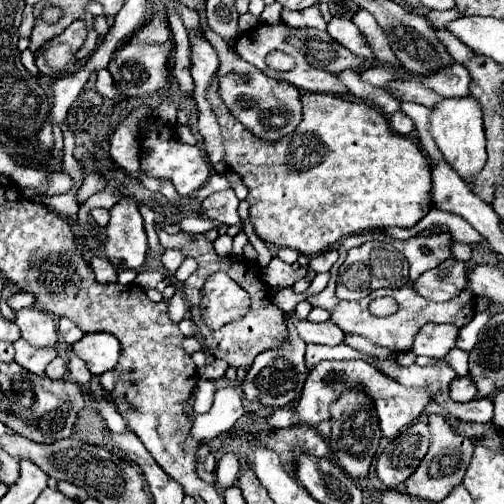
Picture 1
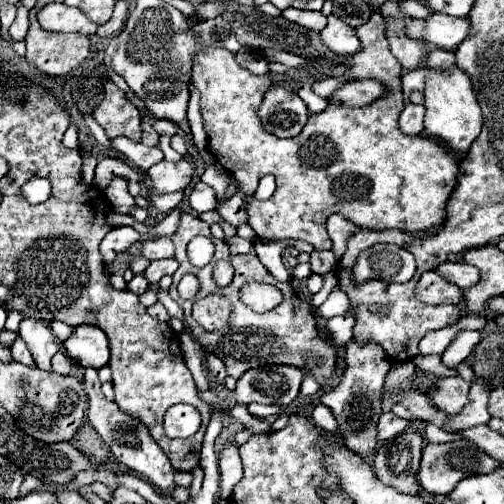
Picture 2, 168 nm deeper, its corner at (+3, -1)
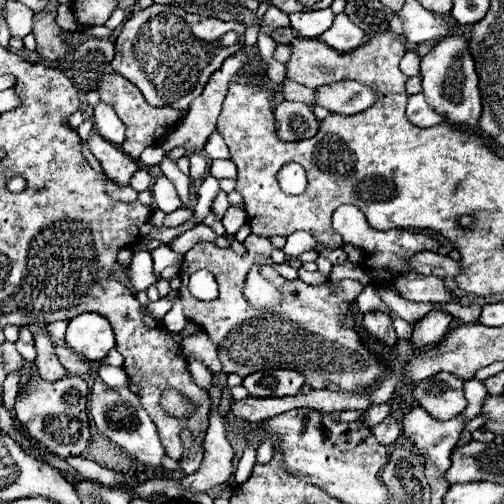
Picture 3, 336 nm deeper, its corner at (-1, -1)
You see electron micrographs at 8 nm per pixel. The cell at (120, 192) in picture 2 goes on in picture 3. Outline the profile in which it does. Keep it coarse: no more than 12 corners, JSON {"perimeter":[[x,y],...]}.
{"perimeter":[[98,133],[88,147],[114,185],[130,185],[138,165]]}

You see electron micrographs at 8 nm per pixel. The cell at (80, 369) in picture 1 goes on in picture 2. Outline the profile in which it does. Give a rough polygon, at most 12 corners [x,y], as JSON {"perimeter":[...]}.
{"perimeter":[[86,369],[88,421],[120,463],[160,491],[174,469],[138,417],[122,413]]}

